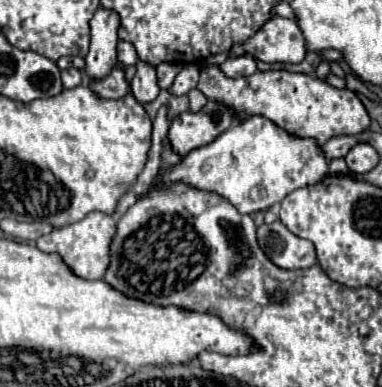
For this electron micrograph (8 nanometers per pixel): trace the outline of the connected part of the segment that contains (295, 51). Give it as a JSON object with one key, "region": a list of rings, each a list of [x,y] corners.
{"region":[[[274,17],[268,19],[254,37],[244,43],[236,43],[230,49],[230,57],[244,55],[264,63],[302,63],[306,47],[296,21]]]}

